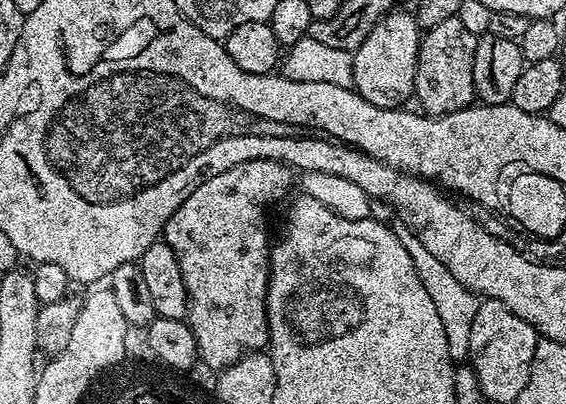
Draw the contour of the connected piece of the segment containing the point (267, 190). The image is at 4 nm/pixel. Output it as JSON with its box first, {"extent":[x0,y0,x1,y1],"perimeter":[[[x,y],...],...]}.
{"extent":[164,160,295,359],"perimeter":[[[246,160],[243,164],[232,166],[232,170],[224,170],[224,174],[216,174],[212,178],[203,180],[200,186],[196,186],[196,190],[192,190],[192,194],[188,194],[188,198],[184,198],[184,202],[176,211],[171,214],[164,229],[164,243],[176,254],[180,262],[180,268],[184,274],[186,289],[190,294],[190,315],[188,323],[190,326],[202,326],[208,328],[208,342],[224,342],[226,348],[226,358],[240,359],[242,356],[249,356],[251,352],[265,349],[270,343],[270,322],[266,316],[266,294],[270,286],[270,250],[272,247],[271,237],[266,237],[266,207],[273,200],[287,199],[286,191],[293,182],[295,173],[292,171],[291,165],[282,163],[281,160]]]}

